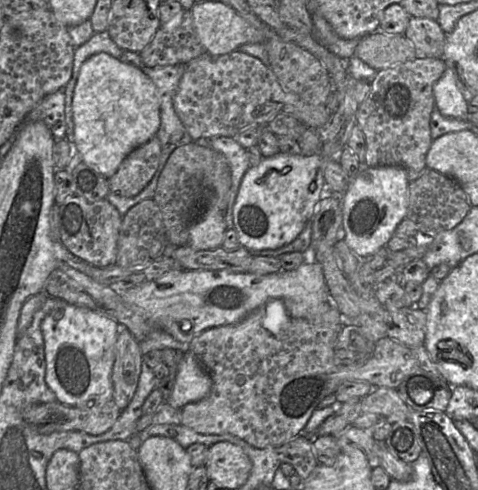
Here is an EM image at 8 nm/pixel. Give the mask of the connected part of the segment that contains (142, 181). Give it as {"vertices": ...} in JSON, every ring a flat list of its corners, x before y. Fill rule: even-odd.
{"vertices":[[157,136,134,149,121,163,117,172,108,179,110,192,124,197,138,195,155,175,161,157,161,143]]}

